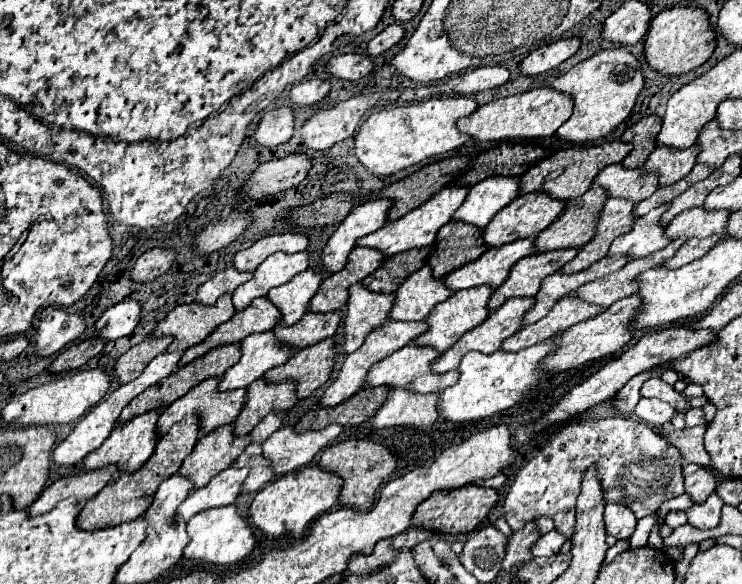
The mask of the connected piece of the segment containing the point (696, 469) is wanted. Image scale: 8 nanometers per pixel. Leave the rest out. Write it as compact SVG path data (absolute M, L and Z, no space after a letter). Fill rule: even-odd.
M685 464L683 476L685 476L685 492L693 498L695 504L705 502L707 496L717 488L717 480L715 480L713 472L703 466Z

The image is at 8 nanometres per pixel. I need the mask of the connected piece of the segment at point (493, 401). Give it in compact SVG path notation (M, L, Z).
M541 342L521 352L501 352L501 350L493 354L469 352L467 356L461 358L457 384L451 388L445 388L439 394L439 400L437 400L439 418L445 422L459 424L459 422L487 418L515 406L529 388L535 388L539 384L539 378L545 374L539 368L539 362L551 350L553 350L551 342Z

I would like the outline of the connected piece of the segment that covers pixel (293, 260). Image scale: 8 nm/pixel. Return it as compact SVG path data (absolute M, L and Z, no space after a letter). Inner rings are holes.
M297 252L297 254L273 254L269 256L265 262L261 262L255 272L253 278L245 284L241 284L235 292L233 292L233 306L235 310L243 310L253 298L257 296L265 296L271 288L281 286L285 282L289 282L295 274L303 272L307 268L307 252Z

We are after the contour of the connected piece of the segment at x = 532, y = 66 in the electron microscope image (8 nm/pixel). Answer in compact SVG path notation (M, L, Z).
M571 38L571 40L557 40L553 44L541 46L535 52L531 52L521 64L519 70L523 76L531 76L531 74L541 74L547 72L555 66L559 66L563 60L571 58L579 48L579 40Z

